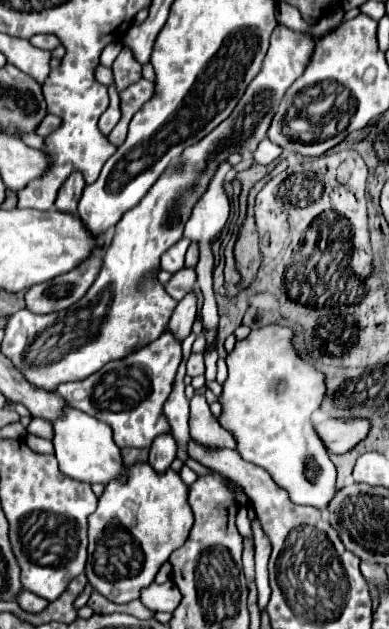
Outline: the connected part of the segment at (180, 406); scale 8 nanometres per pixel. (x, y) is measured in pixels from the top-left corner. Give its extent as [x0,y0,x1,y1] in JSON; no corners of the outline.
[164,334,196,462]

